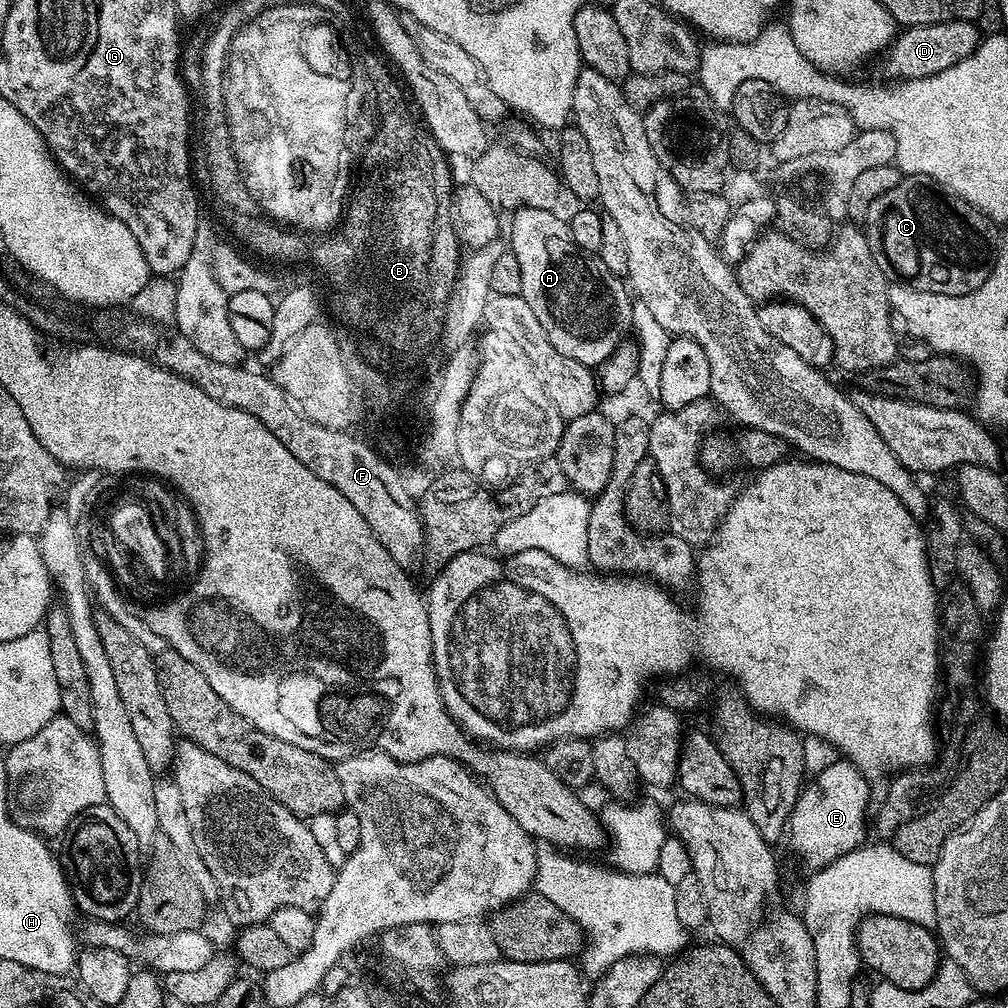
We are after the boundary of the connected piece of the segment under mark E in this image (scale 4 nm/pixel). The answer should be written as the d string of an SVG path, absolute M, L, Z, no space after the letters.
M837 758L832 766L815 773L803 785L789 815L786 836L792 839L793 850L804 859L808 870L825 868L838 857L865 843L864 815L868 812L868 784L869 777L860 769L855 768L849 760Z

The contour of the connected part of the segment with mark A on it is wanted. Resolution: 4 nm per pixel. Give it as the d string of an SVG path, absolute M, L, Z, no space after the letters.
M523 206L515 209L511 213L512 216L512 244L510 240L510 251L518 258L518 266L522 266L522 290L520 295L524 297L526 302L530 302L530 310L534 310L534 318L542 326L542 330L546 334L546 338L554 346L554 350L558 350L566 358L574 358L574 362L582 362L589 366L599 366L606 362L606 358L610 358L610 354L614 354L614 350L625 339L624 336L632 327L632 306L633 297L630 295L630 288L621 277L615 276L609 268L600 260L599 255L583 252L578 246L578 242L574 242L574 234L568 228L568 220L560 217L556 212L547 212L538 208L525 208Z

